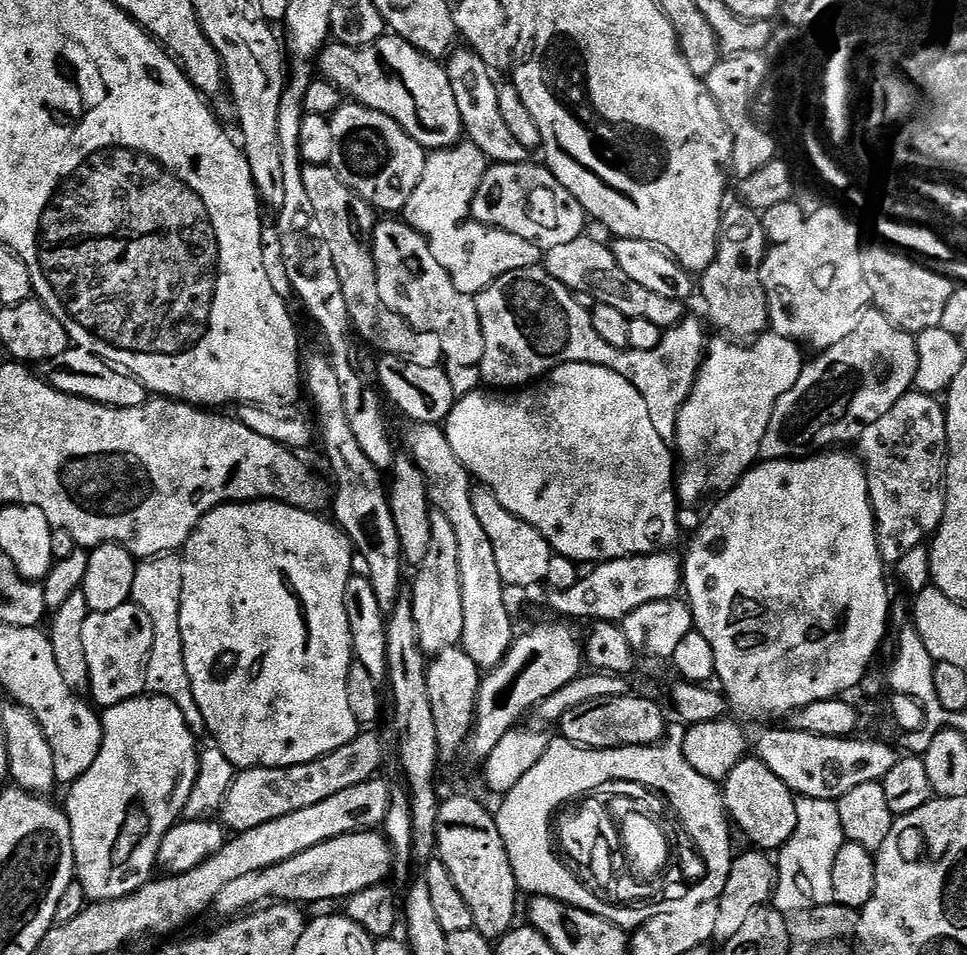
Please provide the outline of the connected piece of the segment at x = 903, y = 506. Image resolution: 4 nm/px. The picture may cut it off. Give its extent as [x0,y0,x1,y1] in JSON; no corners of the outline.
[858,392,948,562]

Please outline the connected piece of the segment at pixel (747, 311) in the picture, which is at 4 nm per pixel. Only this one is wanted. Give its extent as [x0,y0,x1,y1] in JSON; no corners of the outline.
[698,207,770,342]

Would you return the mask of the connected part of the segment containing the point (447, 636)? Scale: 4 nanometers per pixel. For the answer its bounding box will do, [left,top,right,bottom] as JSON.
[410,511,462,657]

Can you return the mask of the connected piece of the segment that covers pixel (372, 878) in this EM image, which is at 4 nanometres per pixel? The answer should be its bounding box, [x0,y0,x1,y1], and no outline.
[214,830,394,918]

